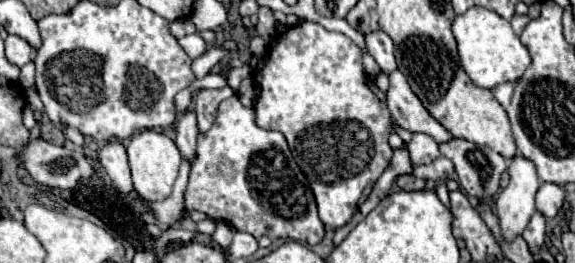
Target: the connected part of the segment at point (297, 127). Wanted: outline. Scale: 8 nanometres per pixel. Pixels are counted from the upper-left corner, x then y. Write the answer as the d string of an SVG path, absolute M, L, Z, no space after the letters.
M302 20L298 26L288 28L272 40L264 66L254 70L254 82L260 88L254 102L256 124L264 130L278 130L284 134L294 160L306 174L314 192L320 220L332 228L344 226L358 210L360 198L366 200L394 154L388 144L392 116L388 106L380 102L368 86L370 80L362 66L362 50L342 32L328 32L316 22Z

